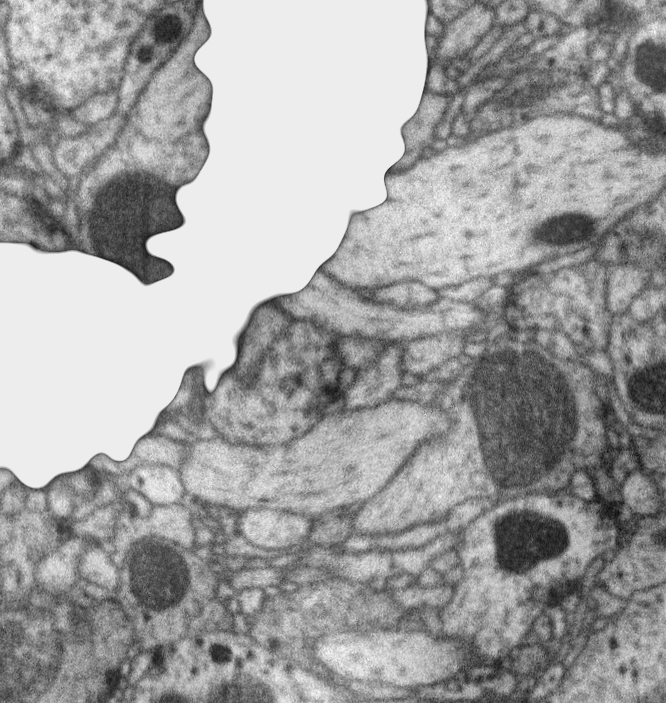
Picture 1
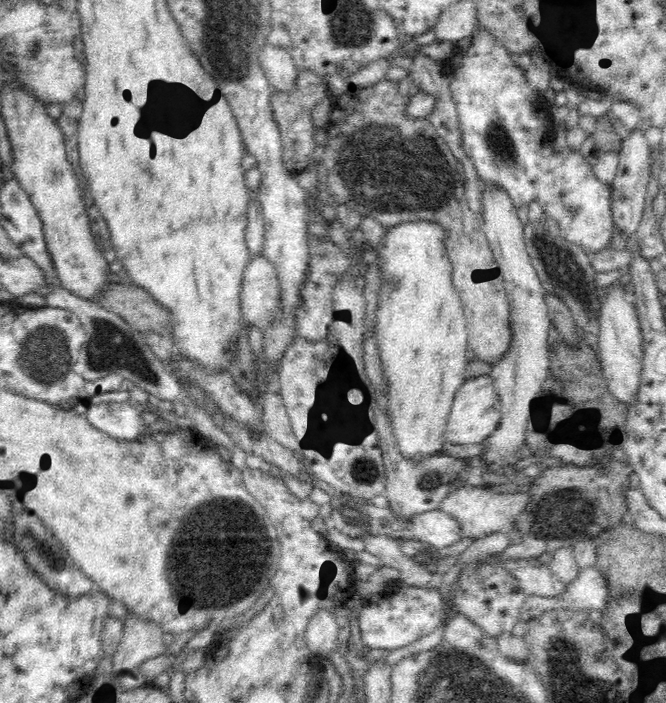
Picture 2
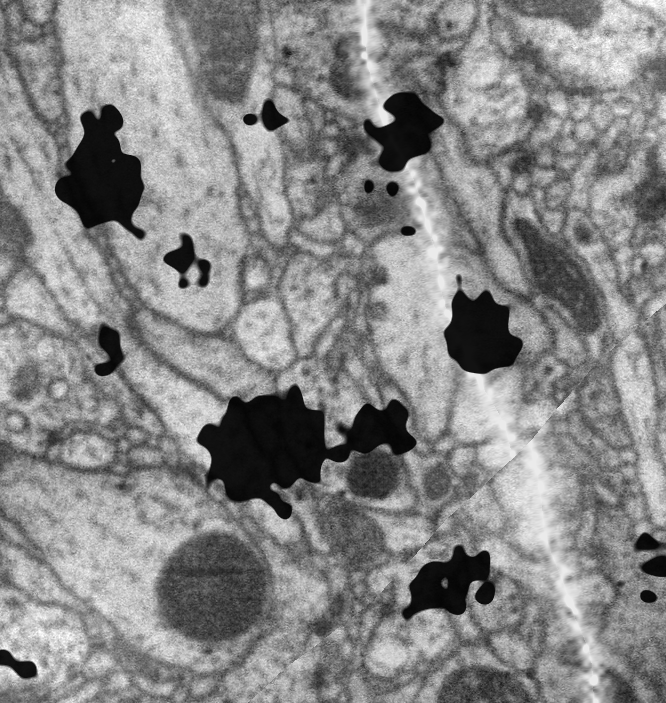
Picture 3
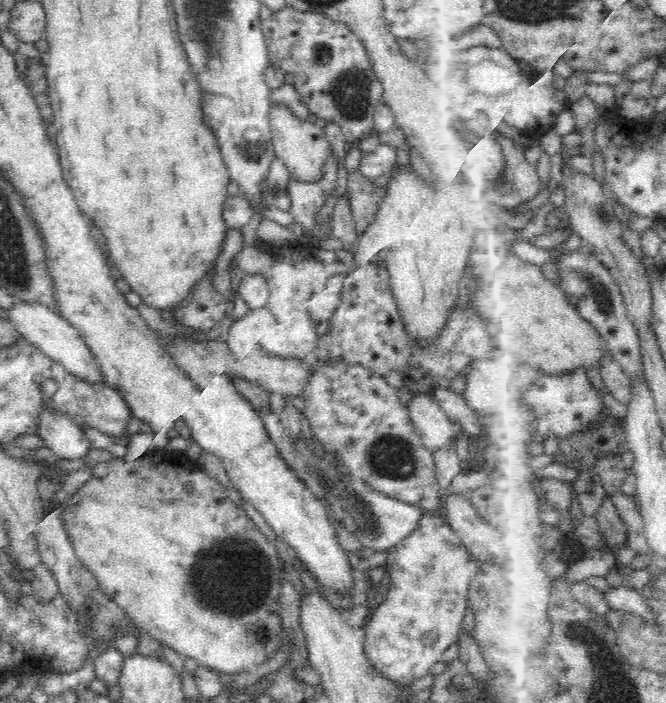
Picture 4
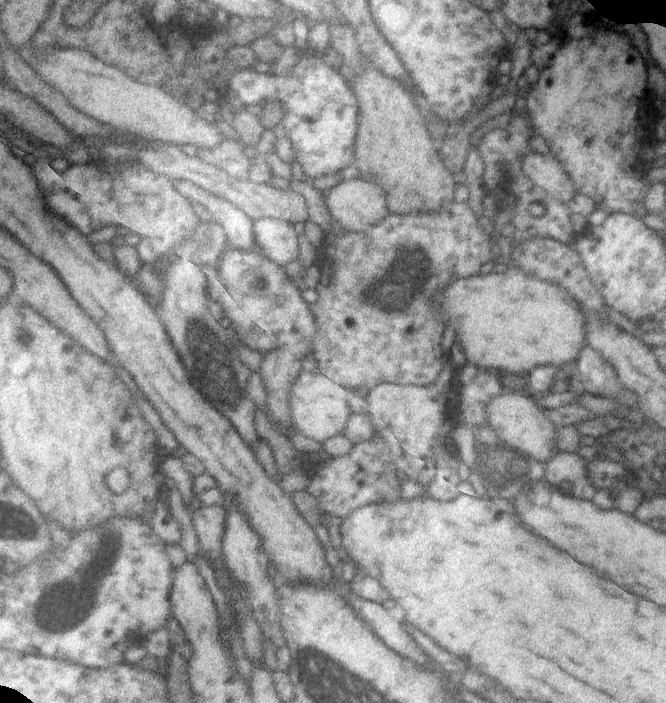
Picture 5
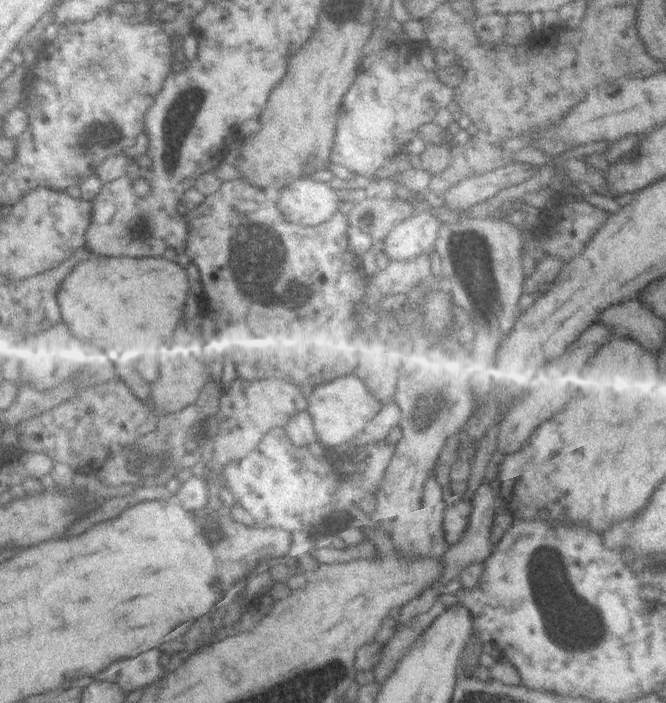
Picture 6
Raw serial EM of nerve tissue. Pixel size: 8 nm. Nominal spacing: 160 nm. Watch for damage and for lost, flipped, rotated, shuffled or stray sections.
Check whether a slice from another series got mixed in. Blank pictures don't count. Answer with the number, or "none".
none

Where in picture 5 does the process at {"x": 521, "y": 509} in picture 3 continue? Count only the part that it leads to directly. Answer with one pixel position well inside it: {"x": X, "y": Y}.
{"x": 107, "y": 94}

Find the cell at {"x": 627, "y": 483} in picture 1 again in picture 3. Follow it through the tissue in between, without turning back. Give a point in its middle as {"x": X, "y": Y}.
{"x": 454, "y": 21}

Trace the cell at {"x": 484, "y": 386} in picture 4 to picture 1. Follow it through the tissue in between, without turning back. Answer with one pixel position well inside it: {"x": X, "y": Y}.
{"x": 268, "y": 530}

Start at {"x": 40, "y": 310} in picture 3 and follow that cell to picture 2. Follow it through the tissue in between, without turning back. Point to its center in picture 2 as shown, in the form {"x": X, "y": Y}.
{"x": 19, "y": 275}

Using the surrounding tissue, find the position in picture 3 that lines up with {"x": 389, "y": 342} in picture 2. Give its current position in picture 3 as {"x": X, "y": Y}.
{"x": 385, "y": 352}

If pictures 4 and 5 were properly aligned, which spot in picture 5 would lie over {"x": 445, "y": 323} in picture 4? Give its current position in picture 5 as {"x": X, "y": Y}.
{"x": 398, "y": 269}

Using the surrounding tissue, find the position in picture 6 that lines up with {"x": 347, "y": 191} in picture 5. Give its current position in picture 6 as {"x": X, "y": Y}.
{"x": 328, "y": 189}

